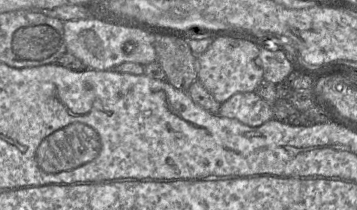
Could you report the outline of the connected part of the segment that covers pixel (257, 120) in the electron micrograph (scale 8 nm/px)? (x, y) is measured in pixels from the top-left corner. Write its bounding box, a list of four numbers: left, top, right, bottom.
[219,92,273,126]

